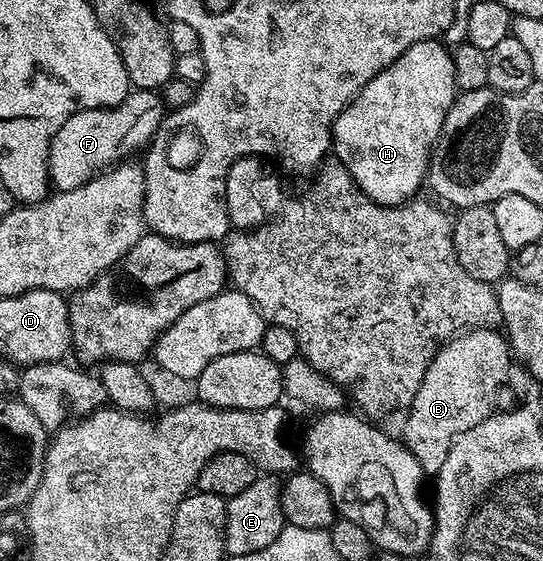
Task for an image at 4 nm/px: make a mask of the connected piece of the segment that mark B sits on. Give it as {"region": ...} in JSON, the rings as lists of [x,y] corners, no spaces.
{"region":[[[470,328],[450,338],[438,350],[404,415],[403,441],[411,456],[419,460],[425,475],[436,476],[443,468],[457,435],[475,428],[475,424],[483,424],[498,409],[497,389],[509,374],[509,362],[508,341],[497,328]]]}

